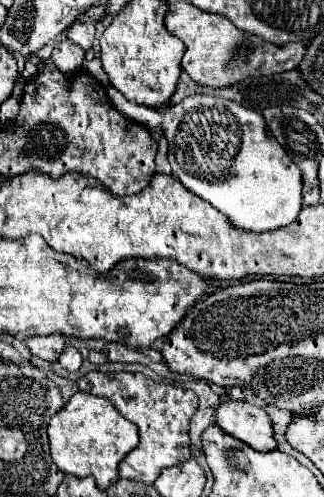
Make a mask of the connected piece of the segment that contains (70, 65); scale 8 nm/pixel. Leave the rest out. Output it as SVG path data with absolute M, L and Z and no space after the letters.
M62 39L52 51L52 61L62 73L74 73L76 69L80 69L84 55L84 49L78 49L78 45L74 45L70 39Z

